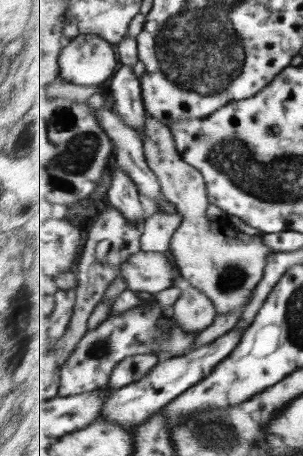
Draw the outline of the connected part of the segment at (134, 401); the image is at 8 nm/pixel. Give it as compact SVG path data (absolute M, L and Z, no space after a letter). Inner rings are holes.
M235 328L230 333L213 341L213 343L194 349L194 351L190 351L183 357L169 358L165 362L160 361L149 374L138 382L133 382L121 389L107 388L107 391L105 391L107 399L105 399L100 419L101 417L109 417L109 419L113 419L113 421L117 421L117 423L121 423L121 426L125 427L141 425L149 420L154 413L161 411L167 404L209 375L213 368L221 363L221 360L229 357L229 354L238 347L243 335L243 330Z

